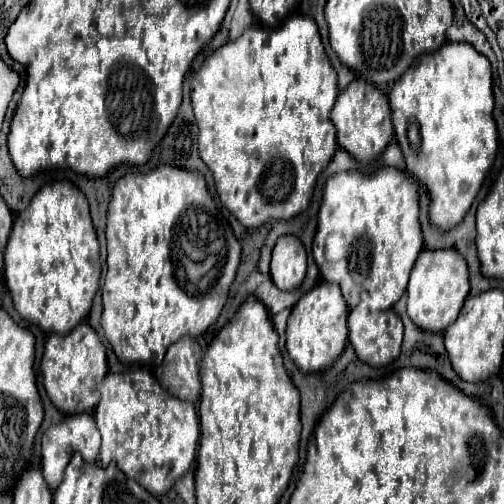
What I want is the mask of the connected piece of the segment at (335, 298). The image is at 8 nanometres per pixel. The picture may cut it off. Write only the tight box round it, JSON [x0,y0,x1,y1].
[285,282,349,374]

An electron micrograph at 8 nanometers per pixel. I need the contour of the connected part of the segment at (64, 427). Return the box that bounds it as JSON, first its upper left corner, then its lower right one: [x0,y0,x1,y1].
[41,412,101,490]

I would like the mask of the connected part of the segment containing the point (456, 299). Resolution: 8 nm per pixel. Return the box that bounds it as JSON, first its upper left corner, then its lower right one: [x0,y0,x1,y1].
[407,248,469,332]

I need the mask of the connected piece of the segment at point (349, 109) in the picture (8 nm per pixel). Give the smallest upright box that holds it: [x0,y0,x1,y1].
[331,80,393,164]

